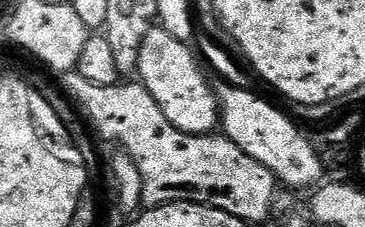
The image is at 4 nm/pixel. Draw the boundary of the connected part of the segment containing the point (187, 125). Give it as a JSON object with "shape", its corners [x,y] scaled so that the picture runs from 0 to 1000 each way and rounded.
{"shape":[[[438,115],[411,119],[392,167],[370,317],[384,370],[408,401],[414,432],[425,432],[436,485],[447,485],[468,555],[512,590],[567,599],[600,546],[595,410],[581,383],[573,392],[573,370],[562,357],[562,335],[518,211],[523,207],[515,189],[474,167]]]}

